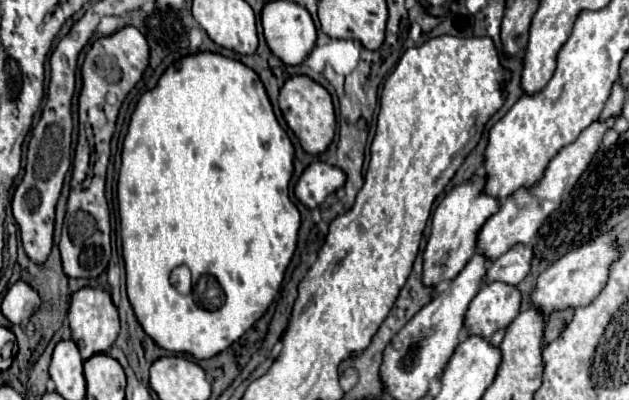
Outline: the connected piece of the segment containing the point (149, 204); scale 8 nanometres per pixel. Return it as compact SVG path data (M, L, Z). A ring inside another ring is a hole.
M198 53L190 55L180 61L180 65L170 67L158 81L156 89L144 93L132 113L130 127L122 147L122 165L120 165L120 179L118 179L118 211L120 211L120 227L122 227L122 253L126 263L126 291L130 305L136 313L138 323L142 325L144 333L162 349L172 353L186 353L200 359L210 359L224 349L228 349L234 341L238 341L270 307L274 301L282 281L286 267L296 251L298 229L300 229L300 213L296 205L288 197L288 183L294 173L294 147L286 131L278 125L270 99L260 83L258 75L242 65L236 59L228 59L216 53ZM186 265L192 273L192 291L188 295L180 295L174 285L170 283L170 273Z

